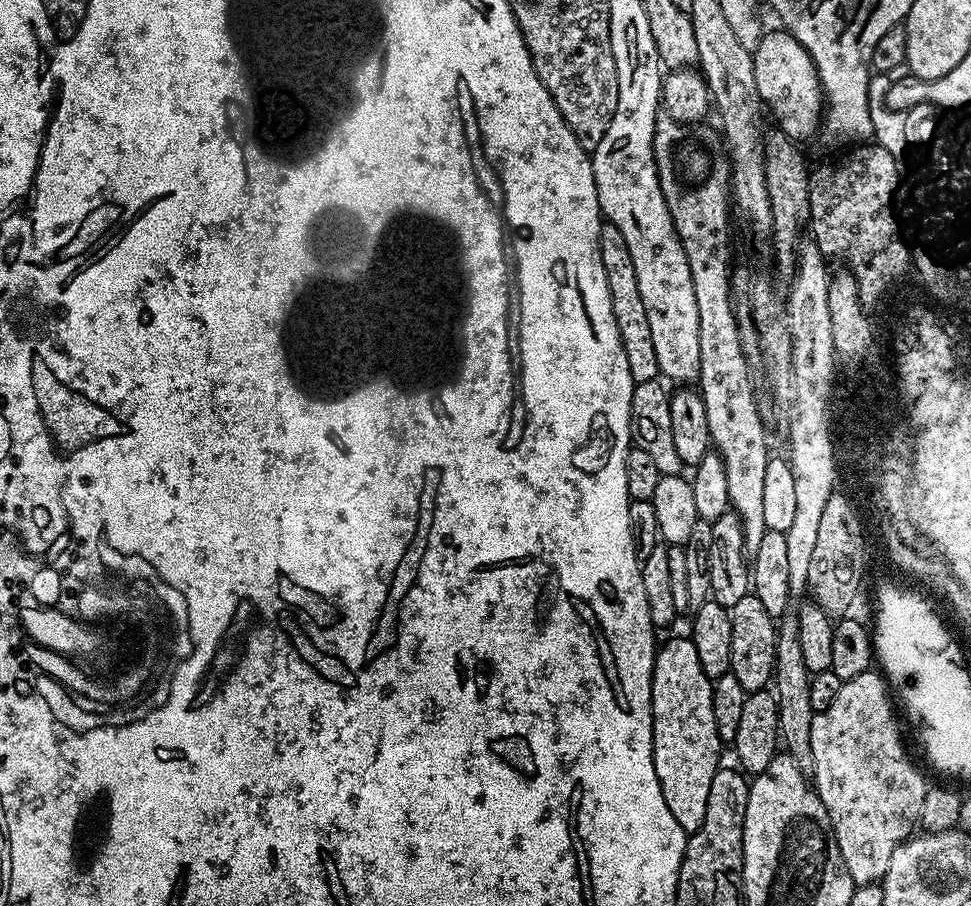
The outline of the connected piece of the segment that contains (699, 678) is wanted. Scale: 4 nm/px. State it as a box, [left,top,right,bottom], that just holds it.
[652,636,722,834]

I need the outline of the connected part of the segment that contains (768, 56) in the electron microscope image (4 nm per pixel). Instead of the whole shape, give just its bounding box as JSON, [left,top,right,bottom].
[753,30,824,142]

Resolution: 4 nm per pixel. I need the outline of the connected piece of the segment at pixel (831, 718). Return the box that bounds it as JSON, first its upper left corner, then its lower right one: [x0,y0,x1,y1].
[810,670,930,886]

